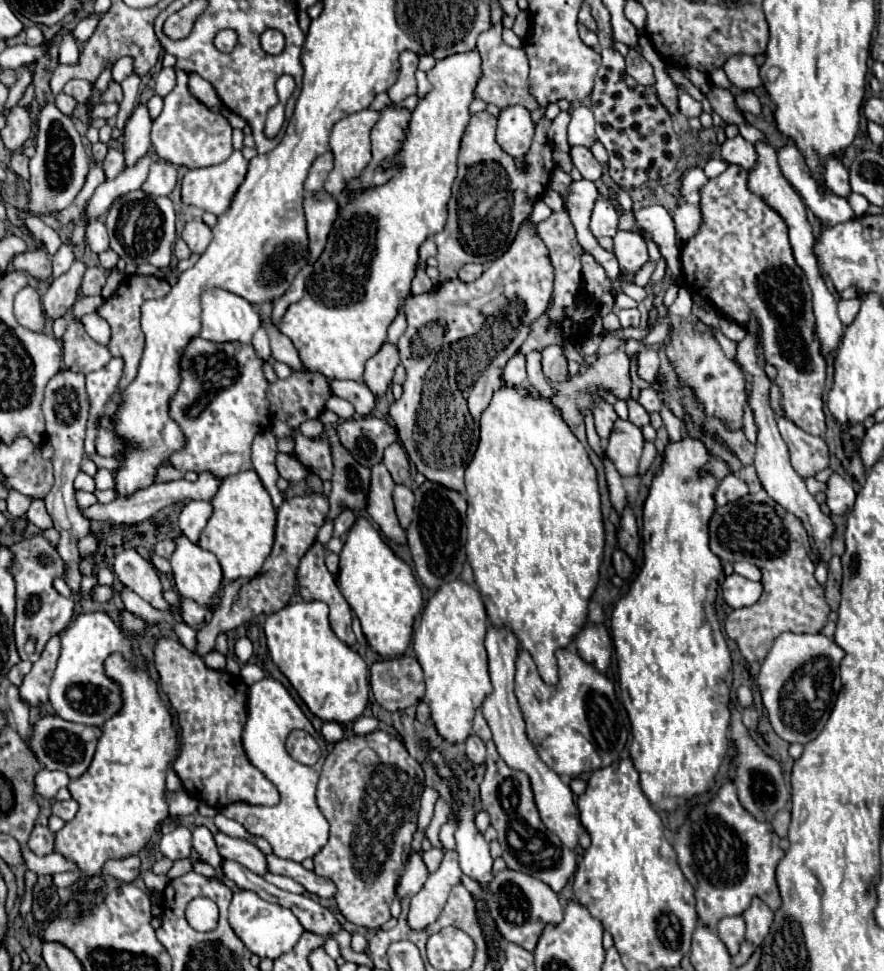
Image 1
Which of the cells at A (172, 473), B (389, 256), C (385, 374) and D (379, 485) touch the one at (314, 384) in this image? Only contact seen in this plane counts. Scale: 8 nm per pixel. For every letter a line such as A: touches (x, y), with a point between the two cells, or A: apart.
A: apart
B: touches (317, 372)
C: apart
D: apart

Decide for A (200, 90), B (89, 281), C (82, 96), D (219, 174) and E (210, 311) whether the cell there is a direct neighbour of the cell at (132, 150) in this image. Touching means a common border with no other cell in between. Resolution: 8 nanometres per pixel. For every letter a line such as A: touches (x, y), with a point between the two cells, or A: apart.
A: apart
B: apart
C: apart
D: apart
E: apart

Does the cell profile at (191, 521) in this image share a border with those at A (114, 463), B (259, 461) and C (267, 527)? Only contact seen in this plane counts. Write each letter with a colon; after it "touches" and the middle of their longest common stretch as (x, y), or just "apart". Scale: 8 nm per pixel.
A: apart
B: apart
C: touches (207, 521)

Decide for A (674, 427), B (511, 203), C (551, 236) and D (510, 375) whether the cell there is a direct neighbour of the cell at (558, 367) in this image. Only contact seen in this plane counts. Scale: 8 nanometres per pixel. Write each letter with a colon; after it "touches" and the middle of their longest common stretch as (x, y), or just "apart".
A: apart
B: apart
C: touches (552, 344)
D: apart

